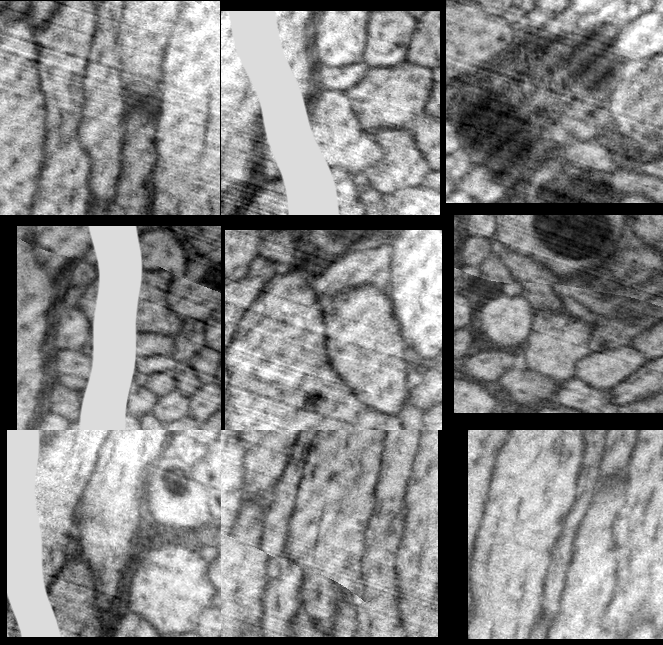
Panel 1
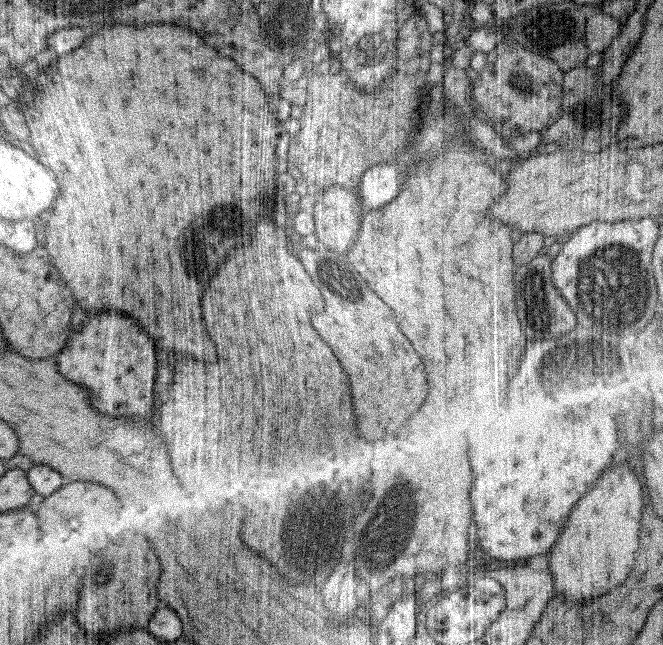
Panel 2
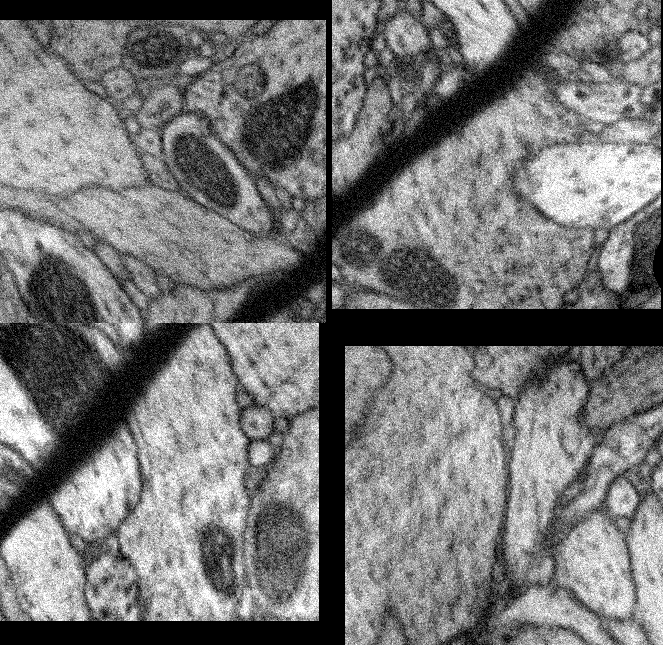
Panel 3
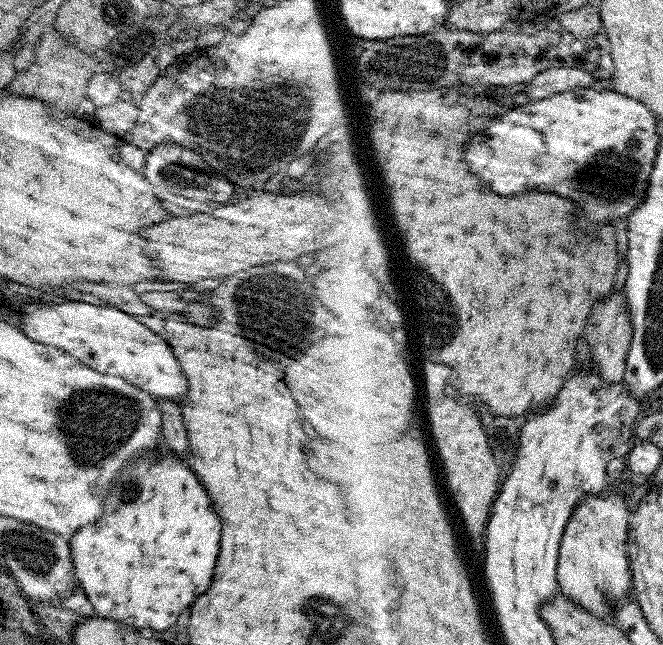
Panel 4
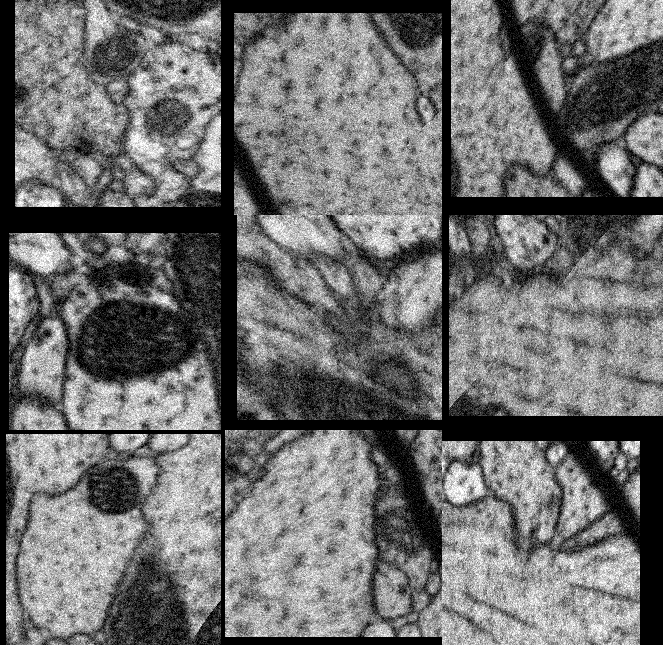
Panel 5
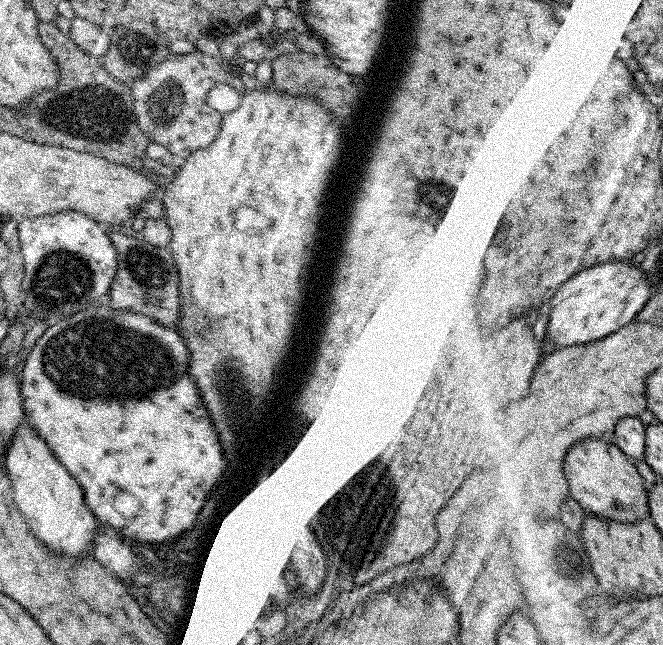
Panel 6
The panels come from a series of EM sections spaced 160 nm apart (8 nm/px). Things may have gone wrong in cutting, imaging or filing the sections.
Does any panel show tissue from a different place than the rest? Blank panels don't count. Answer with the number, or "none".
1

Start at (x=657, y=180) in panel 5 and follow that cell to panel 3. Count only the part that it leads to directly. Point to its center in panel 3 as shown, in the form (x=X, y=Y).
(x=660, y=573)

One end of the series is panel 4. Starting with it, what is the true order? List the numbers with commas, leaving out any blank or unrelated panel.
4, 3, 2, 6, 5

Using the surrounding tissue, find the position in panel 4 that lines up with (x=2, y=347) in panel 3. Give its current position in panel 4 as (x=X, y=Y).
(x=19, y=419)

